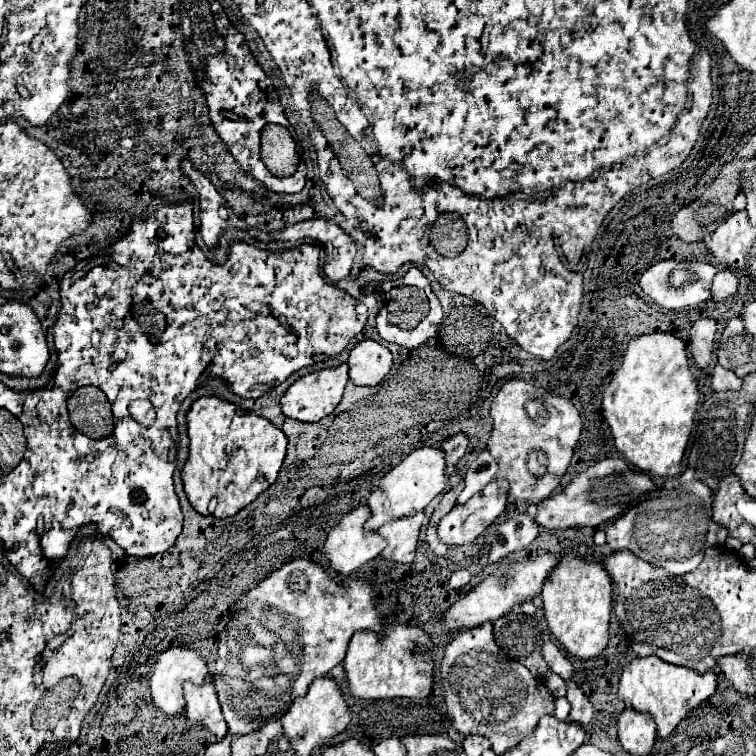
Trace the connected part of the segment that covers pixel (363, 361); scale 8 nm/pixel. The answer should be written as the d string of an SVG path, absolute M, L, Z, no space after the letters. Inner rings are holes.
M364 339L350 351L348 367L354 385L378 385L392 367L392 353L386 345Z

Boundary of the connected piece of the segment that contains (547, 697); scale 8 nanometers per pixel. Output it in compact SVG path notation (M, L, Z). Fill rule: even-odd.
M492 623L462 631L462 635L456 635L446 645L440 661L440 683L452 727L462 735L484 735L496 755L530 737L542 715L554 713L552 693L526 667L514 659L506 659L494 643Z

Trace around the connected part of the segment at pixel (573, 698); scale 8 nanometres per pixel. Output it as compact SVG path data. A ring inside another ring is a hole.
M566 681L566 699L572 705L572 711L570 711L568 719L574 721L574 723L582 723L582 727L586 727L592 719L594 707L574 681Z

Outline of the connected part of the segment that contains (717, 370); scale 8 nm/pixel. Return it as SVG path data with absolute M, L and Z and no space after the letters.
M716 365L712 371L712 391L736 391L740 389L742 379L730 373L728 369Z

